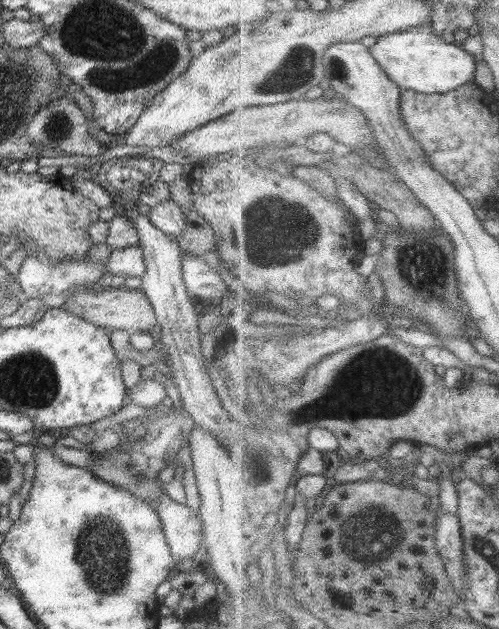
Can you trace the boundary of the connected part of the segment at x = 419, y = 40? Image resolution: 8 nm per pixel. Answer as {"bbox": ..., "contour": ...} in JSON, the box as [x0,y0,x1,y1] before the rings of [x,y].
{"bbox":[371,23,479,93],"contour":[[[431,23],[381,36],[371,51],[385,71],[388,71],[391,80],[403,89],[413,89],[419,93],[450,93],[465,83],[475,82],[479,70],[479,60],[475,56],[433,33]]]}

